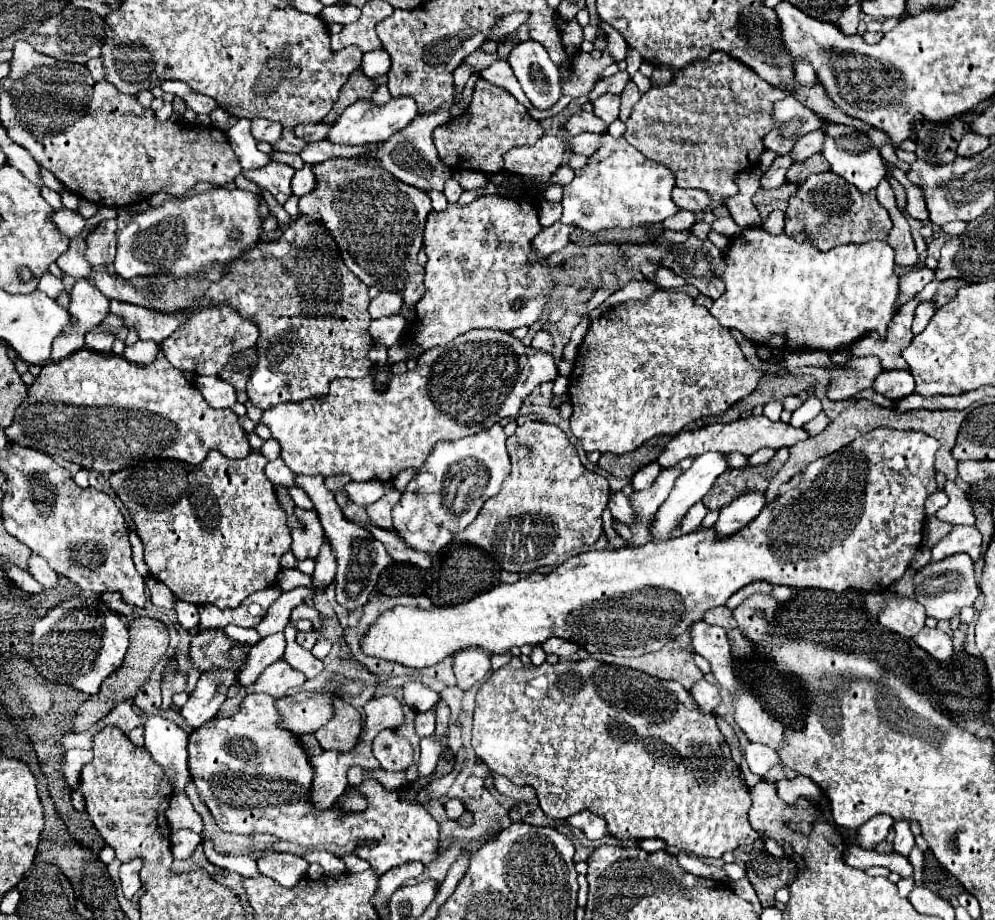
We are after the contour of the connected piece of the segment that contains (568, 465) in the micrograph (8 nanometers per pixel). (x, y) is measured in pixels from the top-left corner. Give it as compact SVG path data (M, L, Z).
M527 420L507 438L507 450L511 474L501 492L485 502L475 522L455 540L471 542L499 556L499 566L517 574L553 566L561 554L597 542L603 534L601 512L609 500L609 484L581 464L567 434L559 426Z

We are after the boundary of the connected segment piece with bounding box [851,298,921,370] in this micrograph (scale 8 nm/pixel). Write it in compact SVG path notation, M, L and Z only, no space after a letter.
M915 298L901 306L901 312L895 314L895 318L891 320L891 326L887 328L885 340L879 338L879 334L871 332L871 334L859 338L859 342L851 344L851 354L877 354L883 370L907 368L907 362L903 360L901 352L913 340L911 320L913 320L913 312L919 302L921 300Z

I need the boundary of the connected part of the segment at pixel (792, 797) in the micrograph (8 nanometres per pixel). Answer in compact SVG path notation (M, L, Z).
M797 776L795 780L779 780L777 782L777 794L781 796L781 800L791 806L799 796L803 794L821 794L821 790L815 786L813 780L809 780L807 776Z

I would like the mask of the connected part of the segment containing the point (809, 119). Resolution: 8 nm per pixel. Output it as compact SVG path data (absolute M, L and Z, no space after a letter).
M787 96L775 104L775 128L765 136L763 144L777 154L789 154L801 136L819 128L823 128L819 116L801 106L793 96Z

